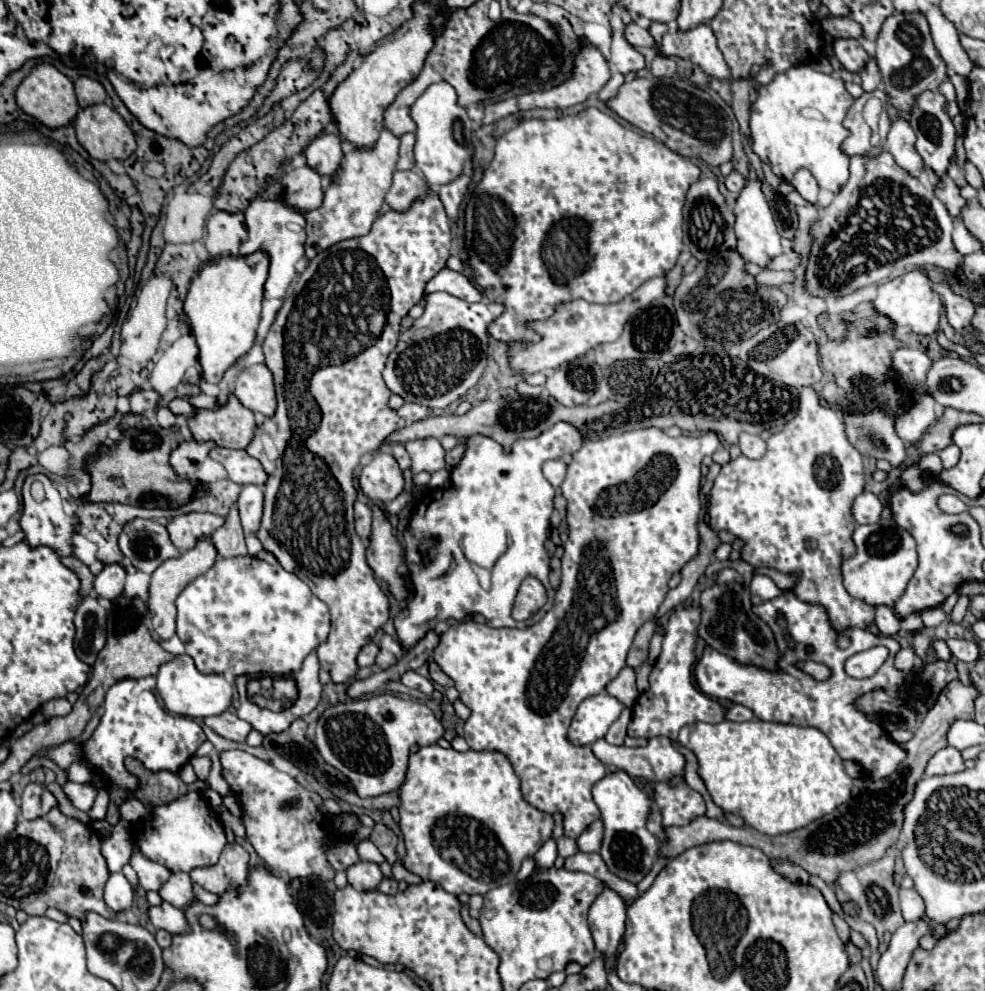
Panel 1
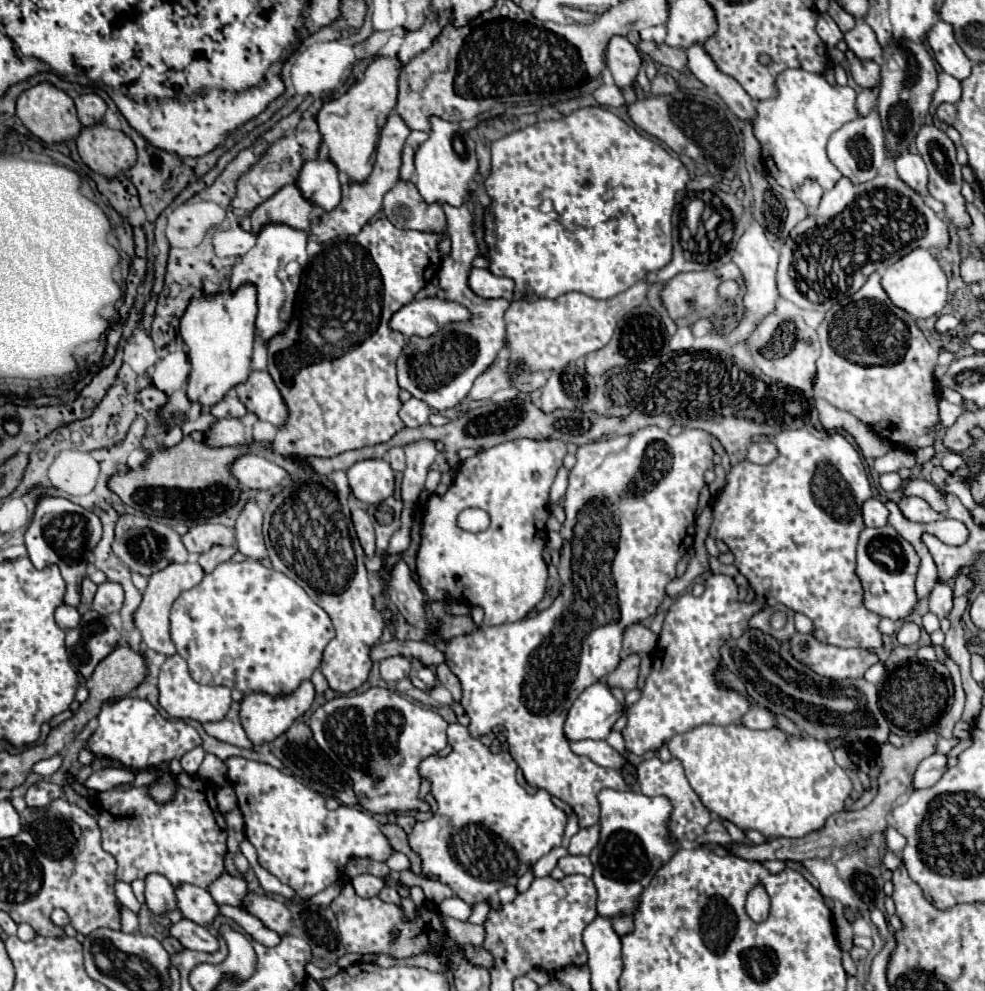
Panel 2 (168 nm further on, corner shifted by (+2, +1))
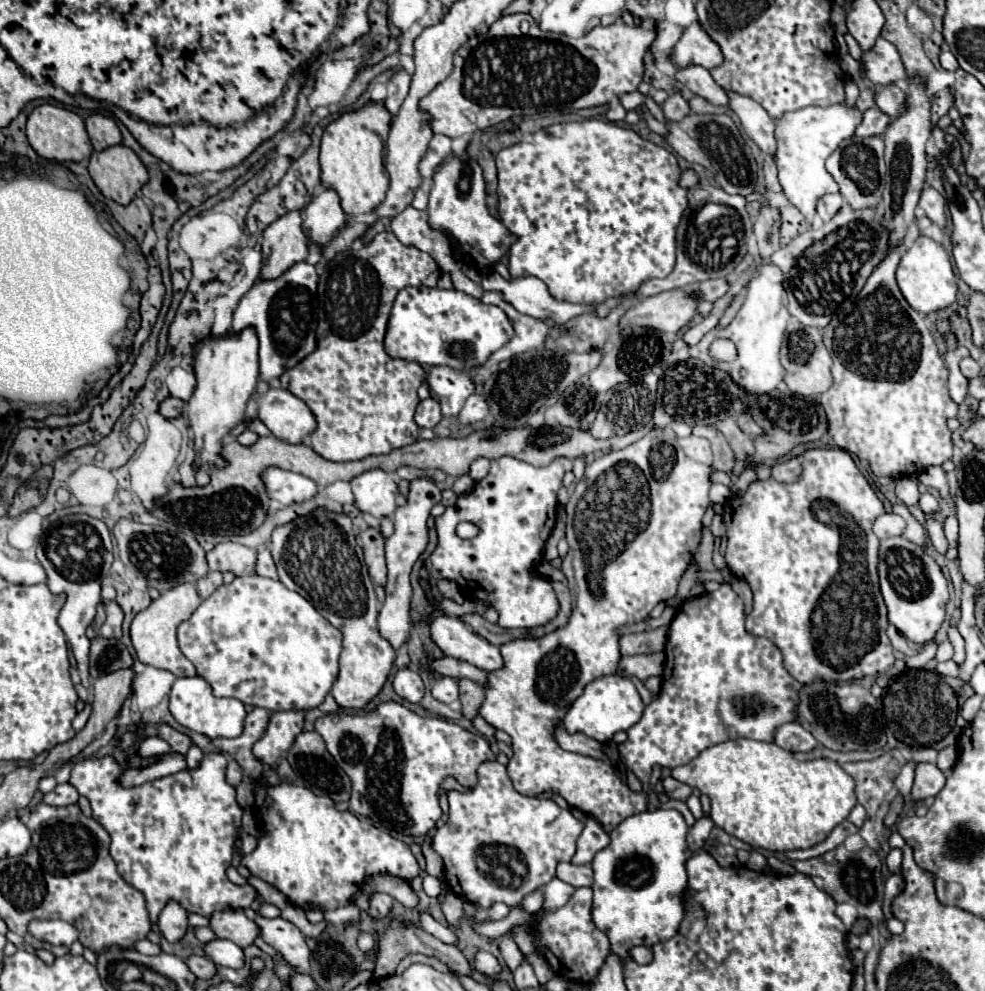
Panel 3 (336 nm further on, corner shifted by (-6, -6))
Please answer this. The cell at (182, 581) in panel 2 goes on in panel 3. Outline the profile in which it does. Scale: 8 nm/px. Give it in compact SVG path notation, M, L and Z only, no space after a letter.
M178 585L170 591L164 591L160 595L160 599L152 601L142 613L138 613L130 625L130 639L136 649L138 659L144 665L152 665L156 669L170 671L174 677L194 677L196 675L194 665L178 649L176 629L182 621L186 621L196 611L198 605L200 605L200 597L198 597L194 585Z

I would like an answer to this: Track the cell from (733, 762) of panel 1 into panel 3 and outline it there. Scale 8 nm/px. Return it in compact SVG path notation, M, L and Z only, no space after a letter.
M736 739L714 745L702 751L690 765L672 769L670 775L708 795L712 801L710 819L716 827L724 829L728 835L738 837L754 849L766 851L794 851L794 849L810 849L822 843L830 831L840 825L852 807L856 805L854 795L854 779L834 761L830 759L814 759L814 761L798 761L790 751L778 747L776 743L752 741L752 739Z

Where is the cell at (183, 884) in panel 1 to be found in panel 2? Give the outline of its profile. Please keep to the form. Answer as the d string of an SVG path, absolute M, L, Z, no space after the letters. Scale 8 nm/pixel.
M180 884L174 892L176 892L178 910L182 912L184 918L200 926L208 926L214 920L214 916L218 914L218 906L212 900L208 890L198 888L194 884Z

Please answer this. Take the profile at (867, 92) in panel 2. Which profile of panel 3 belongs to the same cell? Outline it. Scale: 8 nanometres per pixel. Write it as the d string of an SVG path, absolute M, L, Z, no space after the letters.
M878 107L868 109L864 113L862 123L856 129L856 137L880 137L884 135L888 123L890 123L890 117L886 117Z

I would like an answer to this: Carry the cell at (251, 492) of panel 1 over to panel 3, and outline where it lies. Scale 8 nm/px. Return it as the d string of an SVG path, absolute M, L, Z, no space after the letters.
M260 551L260 553L258 553L256 571L258 571L258 575L262 575L262 577L278 579L278 573L276 573L276 565L274 565L274 561L272 561L272 555L270 555L270 551Z

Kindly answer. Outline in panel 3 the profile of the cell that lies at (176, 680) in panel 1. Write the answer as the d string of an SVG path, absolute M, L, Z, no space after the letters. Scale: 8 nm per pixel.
M180 677L174 681L170 691L170 713L182 727L202 733L210 739L238 737L244 729L244 717L246 717L242 701L214 697L210 685L202 677Z

